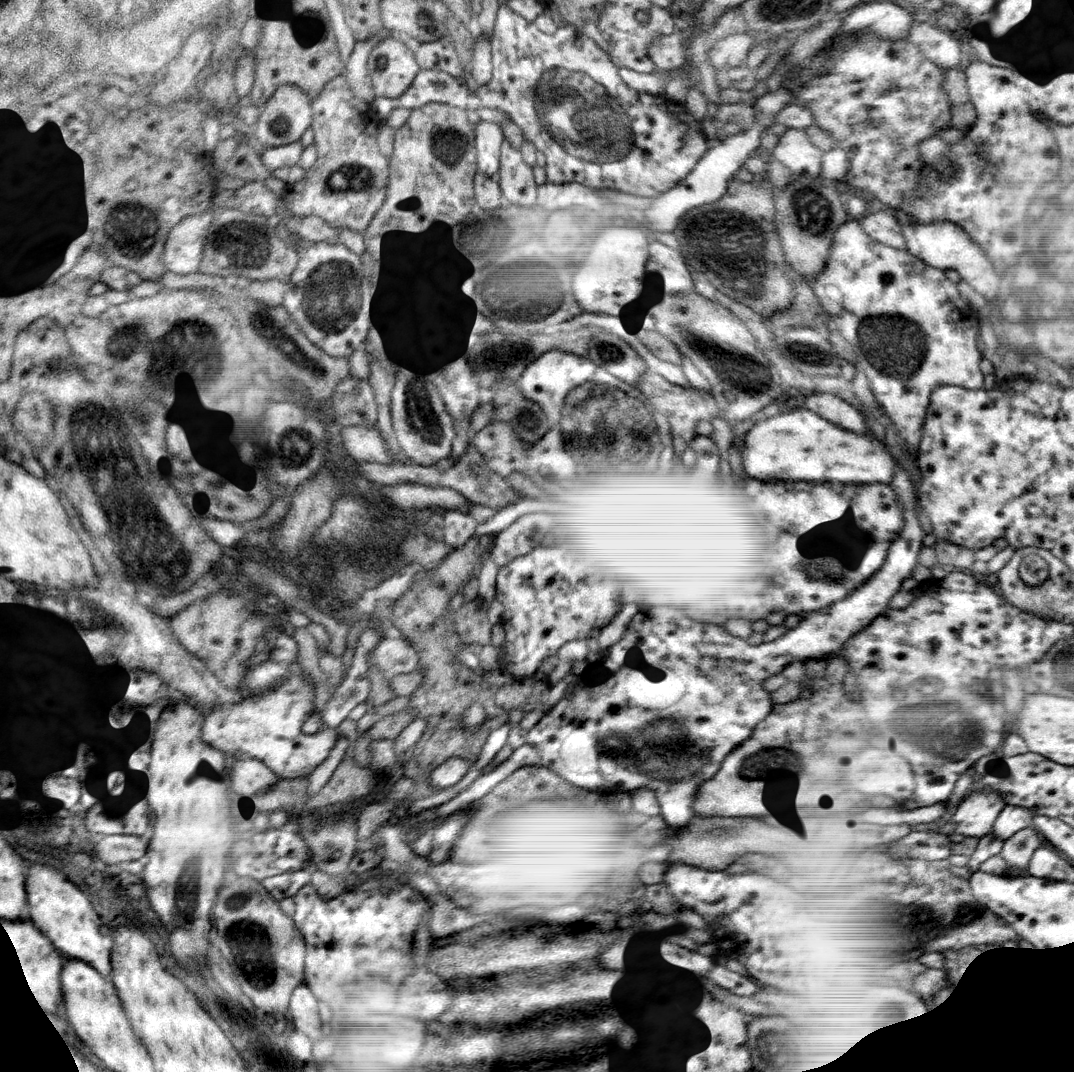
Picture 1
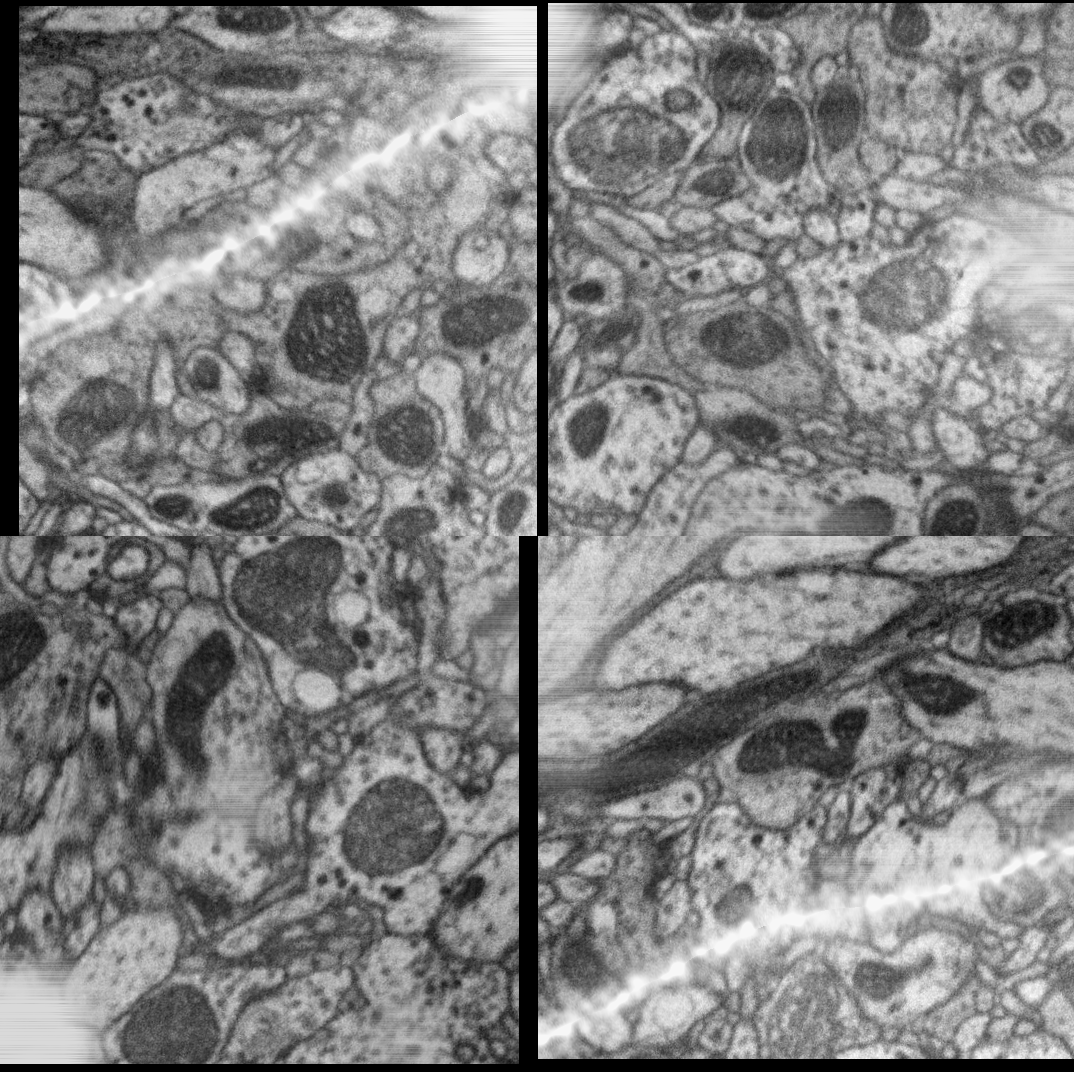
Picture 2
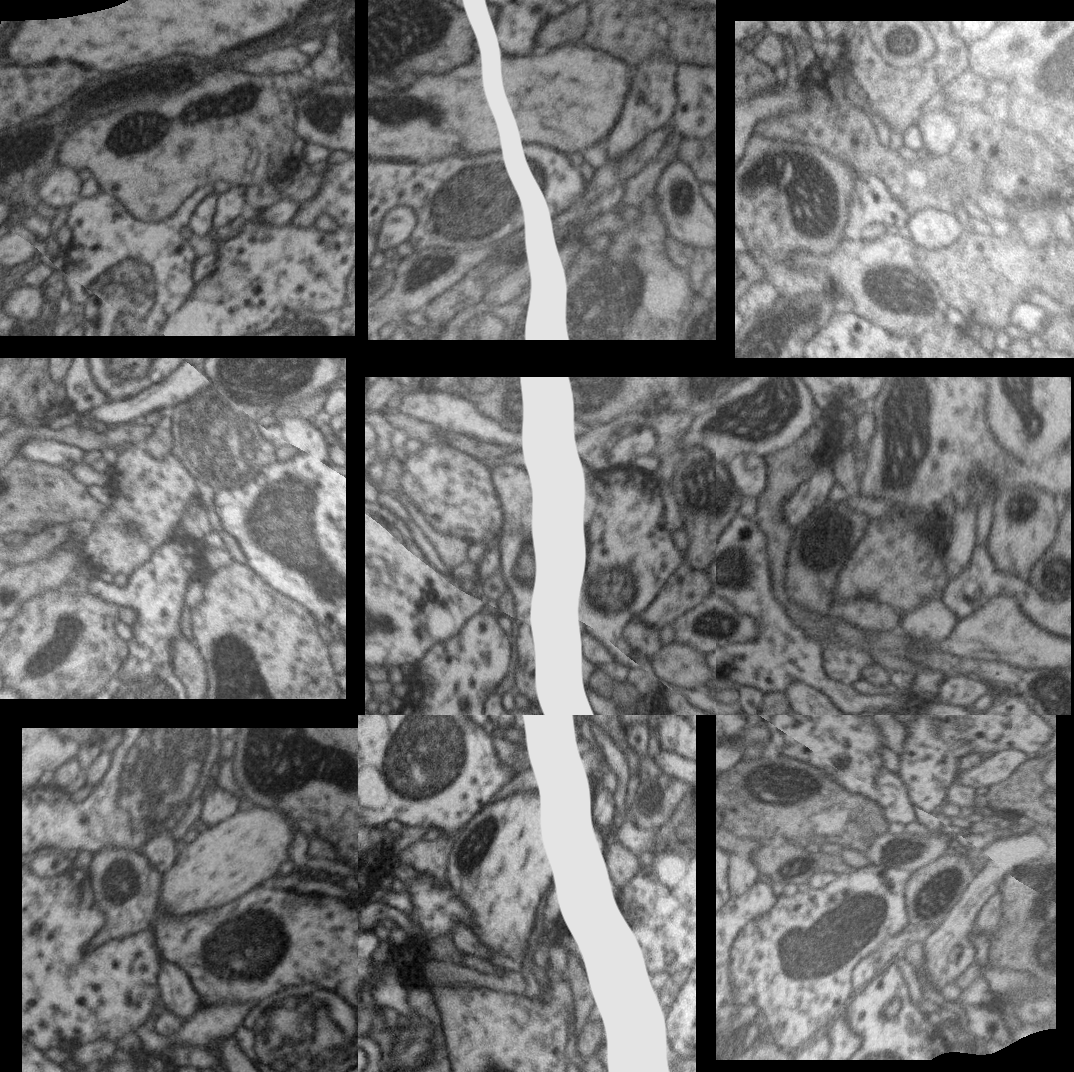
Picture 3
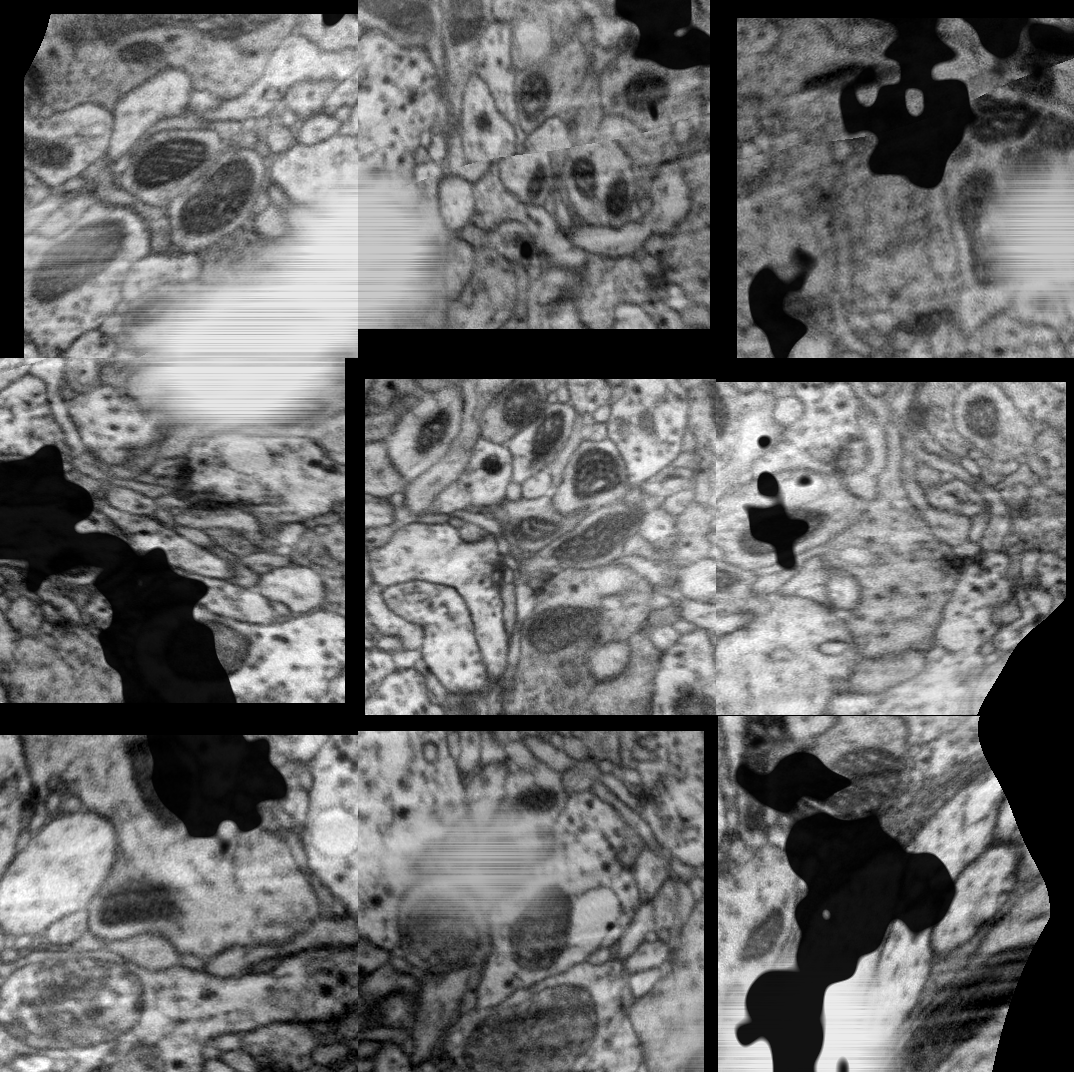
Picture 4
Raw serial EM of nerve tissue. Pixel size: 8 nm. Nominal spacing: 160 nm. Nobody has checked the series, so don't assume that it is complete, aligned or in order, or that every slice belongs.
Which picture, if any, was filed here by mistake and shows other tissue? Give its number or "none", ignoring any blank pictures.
none

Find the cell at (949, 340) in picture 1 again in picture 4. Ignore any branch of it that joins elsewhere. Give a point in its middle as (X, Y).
(18, 424)

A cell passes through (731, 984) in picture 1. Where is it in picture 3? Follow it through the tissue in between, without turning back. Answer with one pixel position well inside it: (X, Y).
(262, 273)

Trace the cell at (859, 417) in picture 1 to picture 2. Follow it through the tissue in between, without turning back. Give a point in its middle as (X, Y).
(565, 344)

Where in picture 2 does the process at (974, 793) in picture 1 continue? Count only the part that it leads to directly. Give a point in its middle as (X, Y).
(72, 884)

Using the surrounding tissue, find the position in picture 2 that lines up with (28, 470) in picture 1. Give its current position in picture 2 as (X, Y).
(265, 179)

